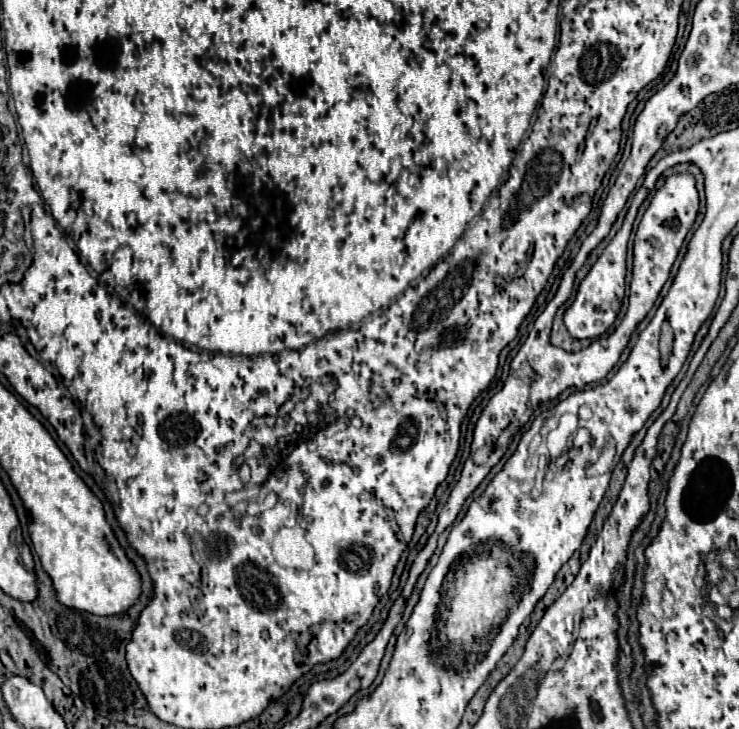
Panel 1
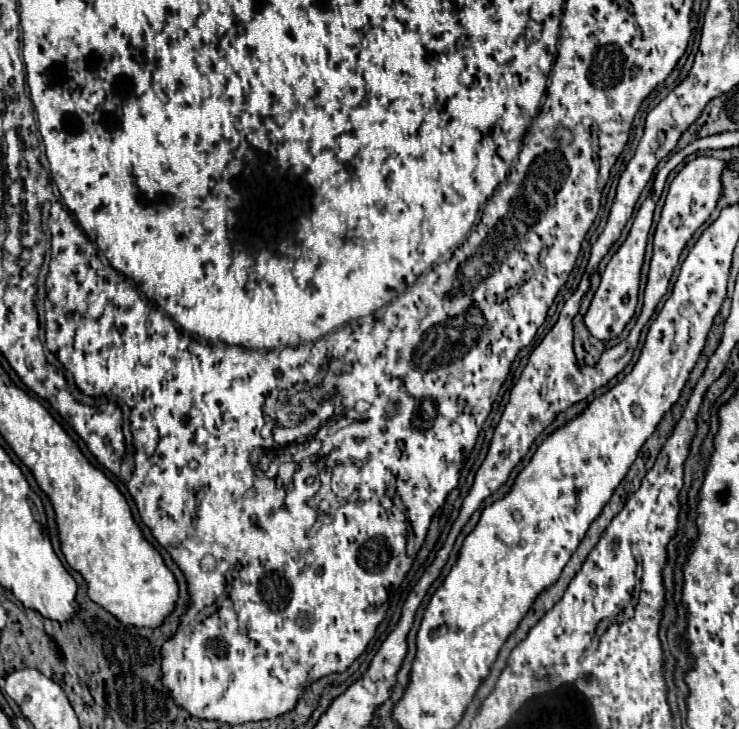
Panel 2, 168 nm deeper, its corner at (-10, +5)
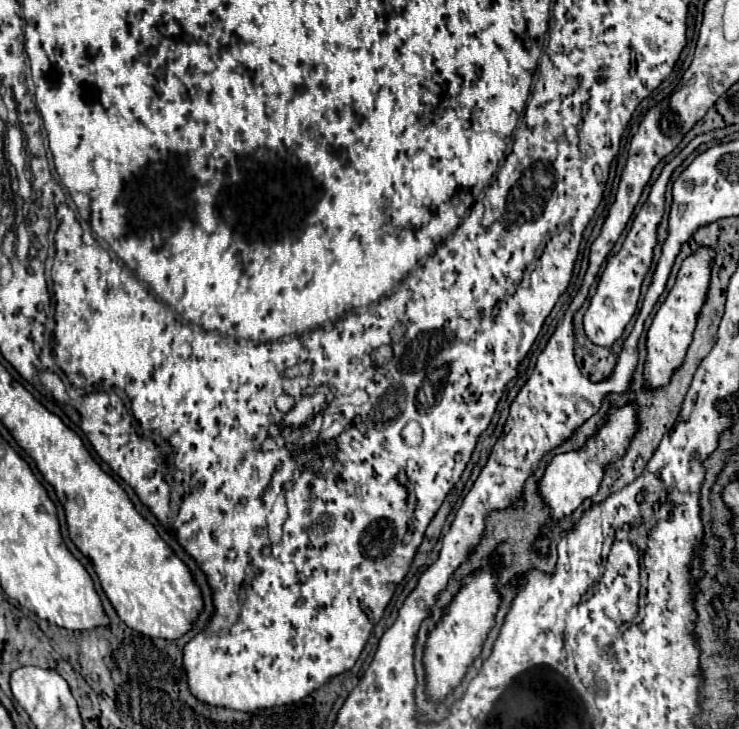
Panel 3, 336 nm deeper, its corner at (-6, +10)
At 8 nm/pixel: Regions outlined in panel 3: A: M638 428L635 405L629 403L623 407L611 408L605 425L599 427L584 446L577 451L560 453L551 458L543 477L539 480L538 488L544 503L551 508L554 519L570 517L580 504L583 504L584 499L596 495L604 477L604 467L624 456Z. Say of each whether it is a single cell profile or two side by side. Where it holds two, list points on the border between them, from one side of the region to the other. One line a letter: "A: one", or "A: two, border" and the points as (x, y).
A: one

